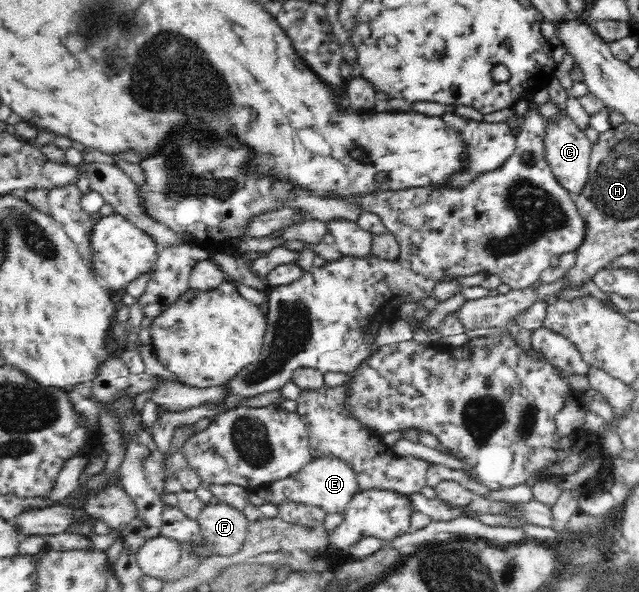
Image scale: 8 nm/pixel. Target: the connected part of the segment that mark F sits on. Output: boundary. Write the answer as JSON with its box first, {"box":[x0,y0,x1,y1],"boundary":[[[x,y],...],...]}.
{"box":[187,501,249,558],"boundary":[[[213,501],[203,505],[196,519],[207,547],[200,551],[198,545],[187,543],[193,554],[203,558],[211,554],[234,555],[241,549],[249,527],[249,520],[241,510]]]}

